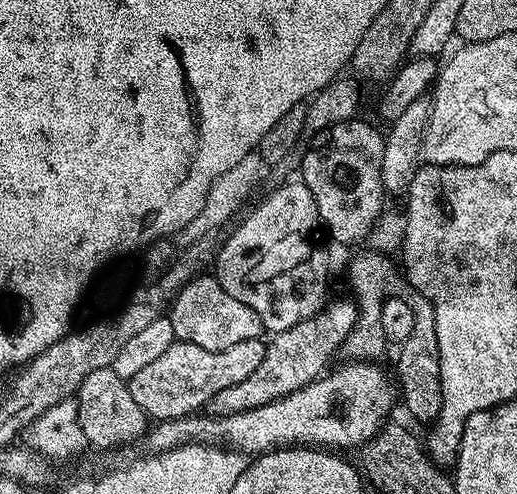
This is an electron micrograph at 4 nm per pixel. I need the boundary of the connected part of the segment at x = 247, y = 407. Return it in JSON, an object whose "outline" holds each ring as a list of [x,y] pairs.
{"outline":[[[330,300],[324,310],[311,319],[303,319],[303,323],[295,323],[295,327],[287,331],[272,334],[273,342],[270,340],[266,344],[265,358],[263,363],[259,363],[259,368],[240,383],[223,387],[208,401],[208,412],[218,417],[226,417],[232,413],[251,411],[310,385],[330,368],[329,360],[344,346],[347,335],[355,327],[357,314],[357,306],[352,300]]]}

